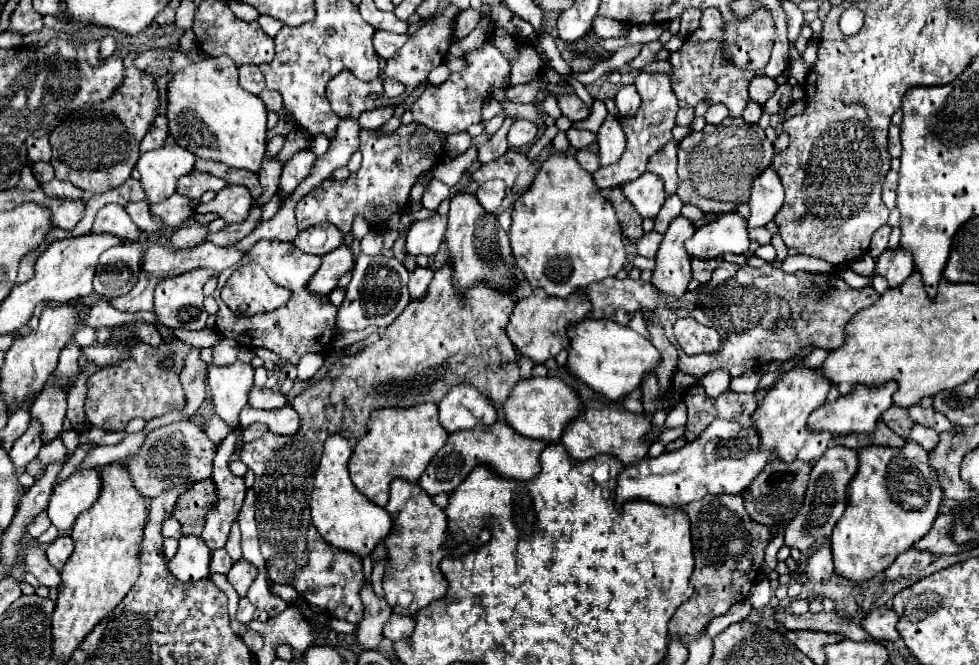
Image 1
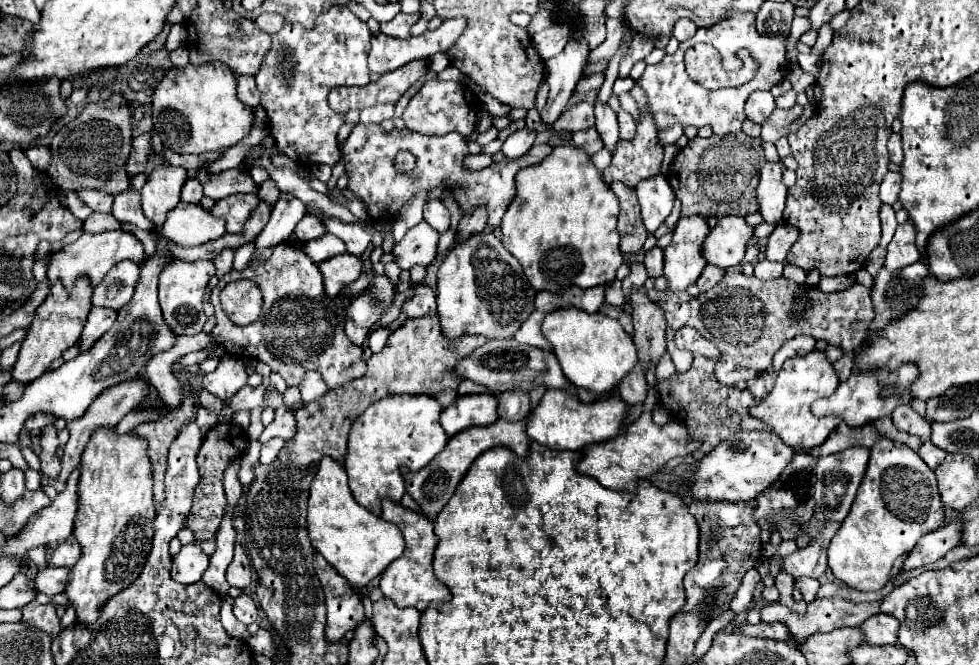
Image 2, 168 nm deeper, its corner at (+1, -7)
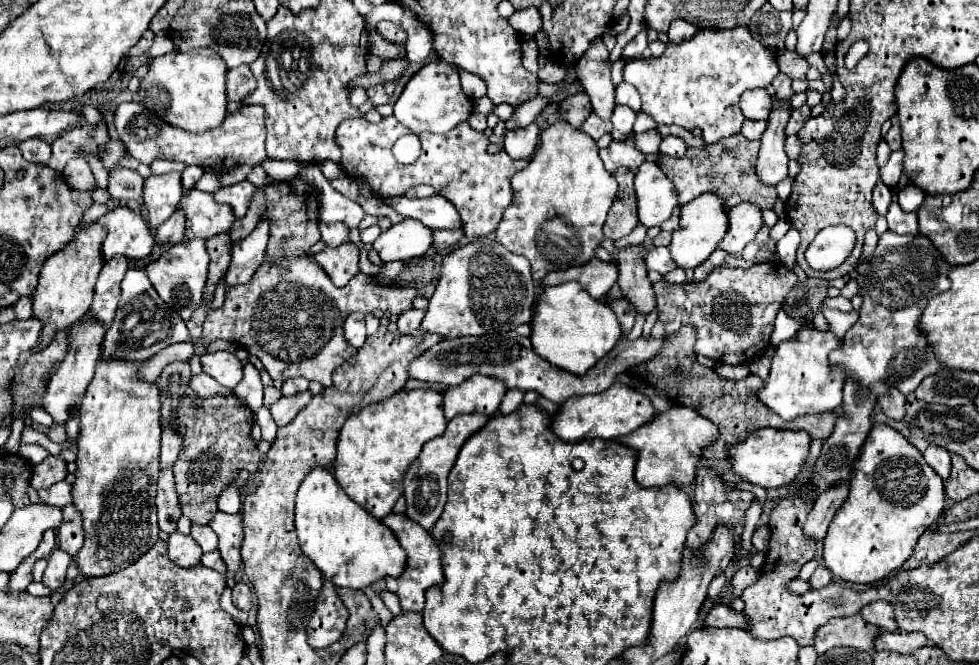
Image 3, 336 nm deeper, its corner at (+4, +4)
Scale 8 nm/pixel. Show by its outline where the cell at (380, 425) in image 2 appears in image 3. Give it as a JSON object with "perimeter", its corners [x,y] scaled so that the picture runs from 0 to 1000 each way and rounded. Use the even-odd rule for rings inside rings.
{"perimeter":[[[441,583],[407,589],[400,598],[378,608],[366,623],[360,623],[347,647],[341,719],[362,755],[370,758],[384,779],[392,779],[411,746],[413,713],[427,689],[433,665],[449,656],[454,647],[451,592]]]}

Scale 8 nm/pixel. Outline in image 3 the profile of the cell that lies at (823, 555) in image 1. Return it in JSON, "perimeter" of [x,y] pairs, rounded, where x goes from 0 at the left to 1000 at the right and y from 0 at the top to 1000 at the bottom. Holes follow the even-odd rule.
{"perimeter":[[[858,725],[858,731],[848,731],[844,740],[840,740],[831,755],[829,770],[825,773],[825,782],[821,788],[821,803],[840,812],[844,806],[846,788],[850,785],[852,773],[856,770],[864,746],[866,746],[866,725]]]}

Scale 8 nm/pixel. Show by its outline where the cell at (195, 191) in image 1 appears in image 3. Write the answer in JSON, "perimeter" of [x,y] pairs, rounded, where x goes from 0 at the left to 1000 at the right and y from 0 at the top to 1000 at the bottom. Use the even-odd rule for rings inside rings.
{"perimeter":[[[190,250],[190,256],[186,259],[186,280],[188,283],[196,283],[204,271],[206,262],[208,262],[208,253],[204,253],[204,250]]]}

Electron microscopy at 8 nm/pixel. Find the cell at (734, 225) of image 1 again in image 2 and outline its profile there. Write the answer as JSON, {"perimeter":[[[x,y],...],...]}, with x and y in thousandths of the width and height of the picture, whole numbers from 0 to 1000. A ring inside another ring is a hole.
{"perimeter":[[[739,326],[718,362],[718,386],[736,405],[751,402],[761,386],[761,371],[769,356],[769,341],[759,326]]]}

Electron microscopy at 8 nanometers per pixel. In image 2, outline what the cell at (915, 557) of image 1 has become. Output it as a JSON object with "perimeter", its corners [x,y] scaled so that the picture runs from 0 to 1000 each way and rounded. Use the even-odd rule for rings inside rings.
{"perimeter":[[[978,777],[975,783],[969,783],[967,789],[959,792],[957,798],[943,805],[939,811],[939,817],[935,820],[935,826],[928,832],[928,838],[924,841],[922,859],[951,850],[957,841],[961,841],[967,829],[978,823],[980,808],[982,808],[982,789],[984,789],[984,783],[982,783],[982,777]]]}

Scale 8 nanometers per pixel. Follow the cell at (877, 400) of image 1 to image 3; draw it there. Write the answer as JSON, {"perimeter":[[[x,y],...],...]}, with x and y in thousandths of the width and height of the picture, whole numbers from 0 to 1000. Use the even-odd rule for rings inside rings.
{"perimeter":[[[903,349],[895,376],[874,403],[876,442],[883,454],[876,484],[862,505],[862,517],[848,532],[850,547],[860,550],[883,583],[907,589],[909,580],[917,580],[921,592],[934,589],[942,568],[960,559],[964,550],[938,487],[948,451],[970,433],[970,403],[972,397],[964,394],[948,358]]]}

